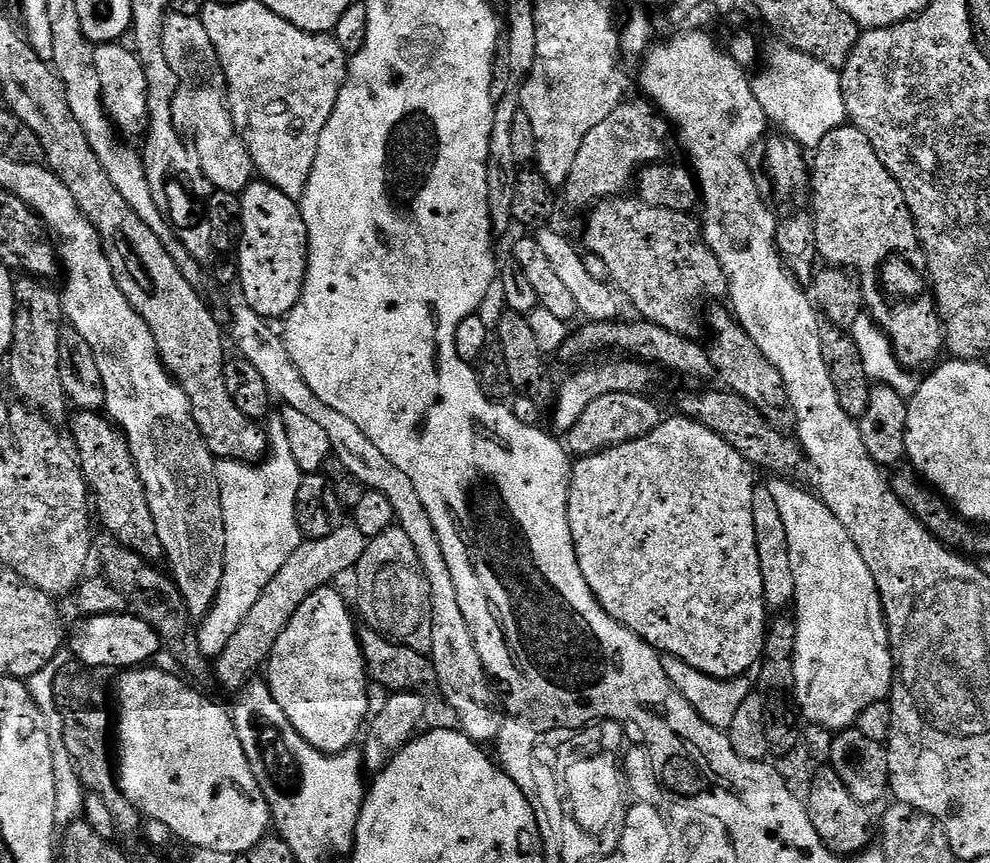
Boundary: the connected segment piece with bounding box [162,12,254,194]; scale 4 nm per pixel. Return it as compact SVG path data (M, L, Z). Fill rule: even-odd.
M169 13L162 28L162 51L177 79L177 89L173 91L172 98L173 124L181 136L190 138L191 146L198 154L198 162L205 181L213 189L222 192L237 194L244 192L254 179L252 153L236 132L224 93L226 88L224 71L220 68L219 56L210 43L210 34L206 33L203 21L199 17Z

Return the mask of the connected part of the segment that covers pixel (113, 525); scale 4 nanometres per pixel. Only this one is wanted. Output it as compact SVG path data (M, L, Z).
M80 410L75 415L71 417L72 440L76 443L80 471L94 497L95 511L96 508L100 511L100 520L106 531L116 535L113 537L123 538L141 554L147 553L148 543L156 540L156 527L148 509L148 495L144 493L144 484L124 433L99 411Z

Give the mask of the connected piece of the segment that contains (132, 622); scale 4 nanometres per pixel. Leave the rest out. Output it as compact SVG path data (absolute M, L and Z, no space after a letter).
M105 612L101 615L80 618L73 630L71 627L68 636L71 655L84 667L92 670L97 670L96 668L131 670L153 659L162 648L160 636L139 616L130 612L125 613Z

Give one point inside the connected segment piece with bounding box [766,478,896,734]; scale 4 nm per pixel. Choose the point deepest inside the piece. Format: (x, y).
(843, 662)

